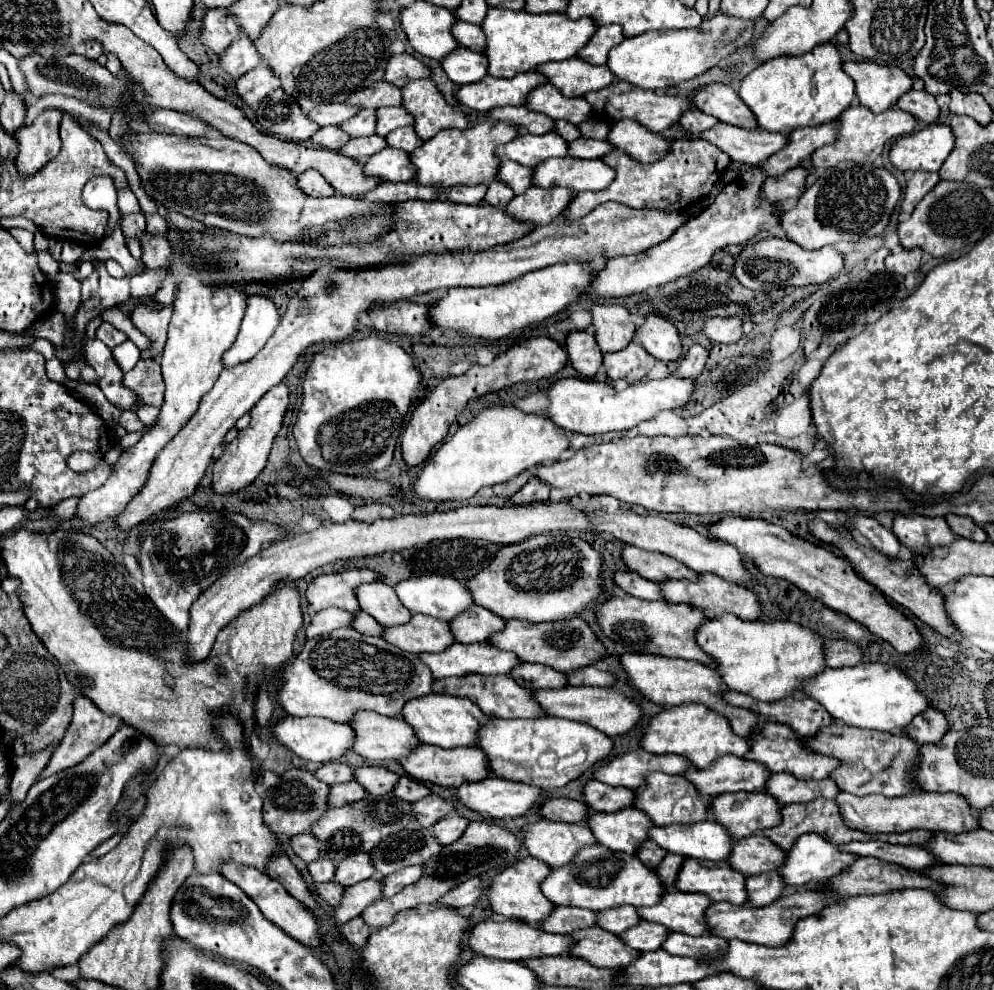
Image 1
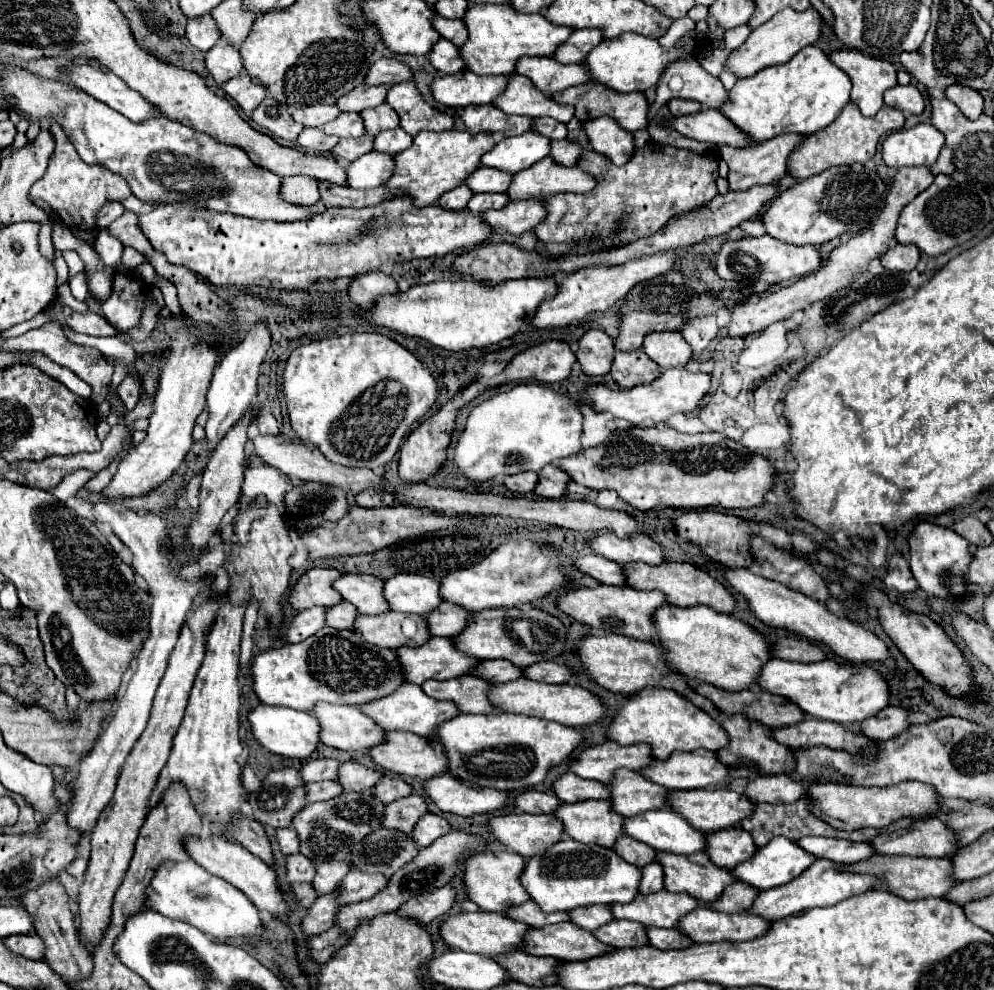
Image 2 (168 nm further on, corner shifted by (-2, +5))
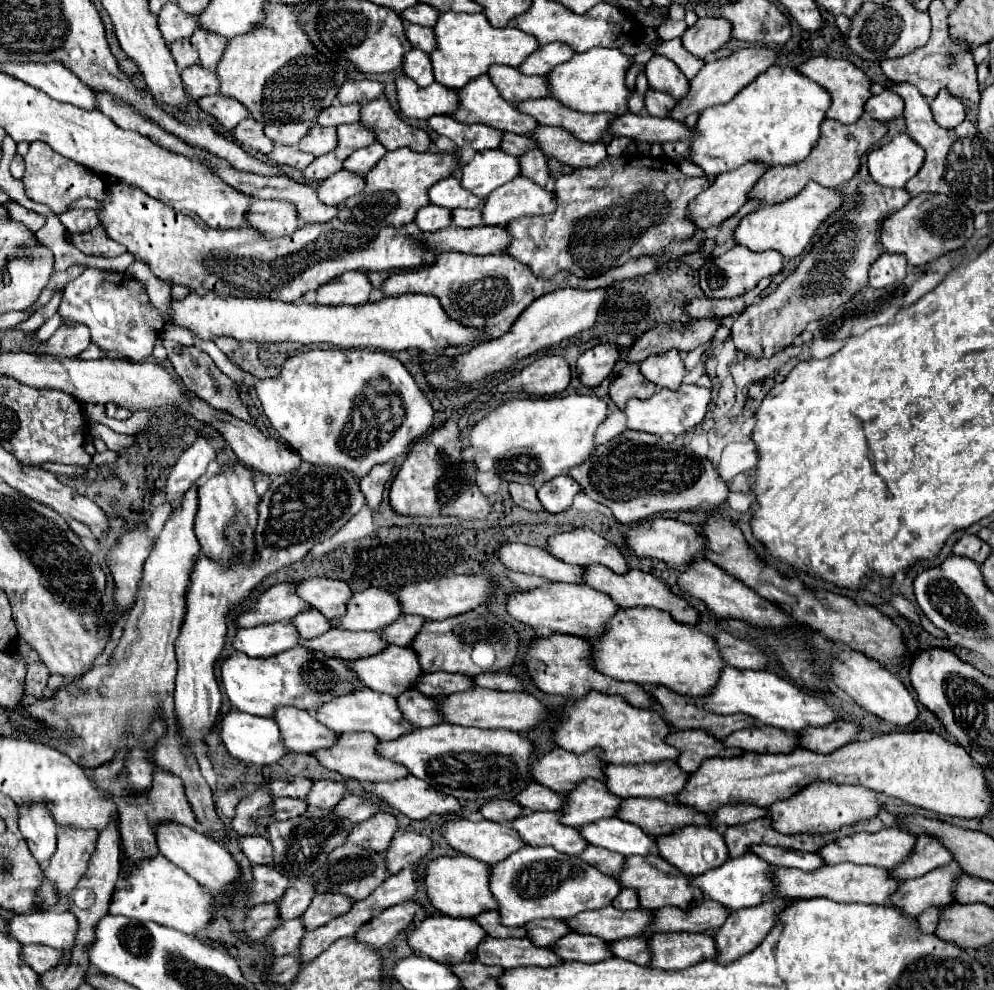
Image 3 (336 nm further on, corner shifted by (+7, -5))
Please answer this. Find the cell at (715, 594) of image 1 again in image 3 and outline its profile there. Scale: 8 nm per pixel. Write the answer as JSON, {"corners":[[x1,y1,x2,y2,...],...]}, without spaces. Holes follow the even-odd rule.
{"corners":[[589,564,585,566,585,580,581,580,583,584,591,586,597,592,607,594,611,600,615,600,615,604,619,608,633,608,633,606,649,606,649,608,657,608,663,612,669,612,673,620,679,620,681,624,689,624,695,626,699,622,699,614,695,608,689,606,687,600,675,596,659,578,645,574,641,570,629,570,627,574,615,574,609,568,601,566,601,564]]}

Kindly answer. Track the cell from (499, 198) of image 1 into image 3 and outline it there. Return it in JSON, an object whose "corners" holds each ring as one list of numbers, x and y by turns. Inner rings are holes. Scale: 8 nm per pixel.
{"corners":[[457,208,451,212,453,216,453,224,459,228,473,228,481,224,481,210,463,210]]}

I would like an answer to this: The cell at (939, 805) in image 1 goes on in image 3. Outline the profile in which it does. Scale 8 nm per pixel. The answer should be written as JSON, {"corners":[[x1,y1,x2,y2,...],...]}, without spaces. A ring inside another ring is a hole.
{"corners":[[811,782,801,792,787,800,779,800,767,808,773,828,781,834,801,834,801,832,833,832,845,824,855,824,859,820,871,820,881,812,881,804,873,790,861,786,839,786,833,782]]}

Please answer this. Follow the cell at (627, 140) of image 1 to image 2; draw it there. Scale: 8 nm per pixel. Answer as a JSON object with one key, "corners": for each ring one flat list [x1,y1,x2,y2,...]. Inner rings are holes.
{"corners":[[596,118,584,124,592,148,608,156,616,166,624,166,634,154,634,136,628,130,622,130,612,118]]}

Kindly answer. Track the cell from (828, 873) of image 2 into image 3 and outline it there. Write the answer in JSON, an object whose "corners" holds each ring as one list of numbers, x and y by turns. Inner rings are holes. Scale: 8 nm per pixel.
{"corners":[[775,898,773,902,759,904,755,908,741,908,731,912,725,924,713,936,717,944,715,962,729,964,759,946,787,904,789,900]]}

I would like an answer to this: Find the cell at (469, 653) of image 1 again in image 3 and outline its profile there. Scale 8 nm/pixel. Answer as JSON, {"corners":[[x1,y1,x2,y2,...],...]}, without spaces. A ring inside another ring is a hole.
{"corners":[[389,646,363,660,353,660,349,666,363,686,389,696,411,690,411,682,421,674,417,654,401,646]]}

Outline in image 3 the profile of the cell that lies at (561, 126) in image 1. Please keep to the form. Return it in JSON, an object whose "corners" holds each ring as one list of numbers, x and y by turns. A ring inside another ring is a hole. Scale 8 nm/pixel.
{"corners":[[503,134,503,140,501,140,501,148,503,152,509,152,511,156,521,156,525,154,527,150,535,150,535,142,529,140,527,136,521,136,521,134]]}

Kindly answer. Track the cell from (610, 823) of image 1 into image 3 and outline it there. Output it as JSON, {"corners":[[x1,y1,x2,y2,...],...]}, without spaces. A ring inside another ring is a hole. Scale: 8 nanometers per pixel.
{"corners":[[525,812,511,822,511,828,529,846,551,846,557,852,579,856,587,846,579,832,559,822,561,812]]}

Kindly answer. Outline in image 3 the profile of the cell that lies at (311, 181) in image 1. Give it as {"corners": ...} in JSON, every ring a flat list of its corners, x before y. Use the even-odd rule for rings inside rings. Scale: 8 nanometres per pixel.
{"corners":[[253,200,245,216,249,226,269,240,297,230,297,210,283,200]]}

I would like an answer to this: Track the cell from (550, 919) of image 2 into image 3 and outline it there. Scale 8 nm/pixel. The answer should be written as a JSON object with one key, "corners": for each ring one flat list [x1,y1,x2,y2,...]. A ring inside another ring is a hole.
{"corners":[[489,910,489,912,481,912,481,916,475,918,477,924,485,930,487,936,491,938,523,938,525,936,525,930,523,928,505,928,497,916,495,910]]}

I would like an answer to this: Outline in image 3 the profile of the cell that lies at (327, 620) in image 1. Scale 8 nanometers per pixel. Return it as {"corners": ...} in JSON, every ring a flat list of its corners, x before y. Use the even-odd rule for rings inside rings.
{"corners":[[289,622,261,624,257,628,239,628,233,640,235,650,253,658,269,658,293,648,299,642,299,634]]}

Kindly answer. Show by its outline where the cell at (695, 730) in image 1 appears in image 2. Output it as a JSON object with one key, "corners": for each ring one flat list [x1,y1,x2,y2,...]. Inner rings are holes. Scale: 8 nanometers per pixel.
{"corners":[[646,688,634,696,628,698,628,702,616,712,614,722,608,728,608,738,618,742,618,744,640,744,646,742,652,746,652,756,658,760,666,760,670,758,672,752,694,752,698,748,706,748,706,750,722,750,722,746,728,746,728,734,724,734,722,726,710,718,704,710,700,710,698,706,694,706,690,700,682,698,680,694,674,694,674,690,666,690,666,688]]}

